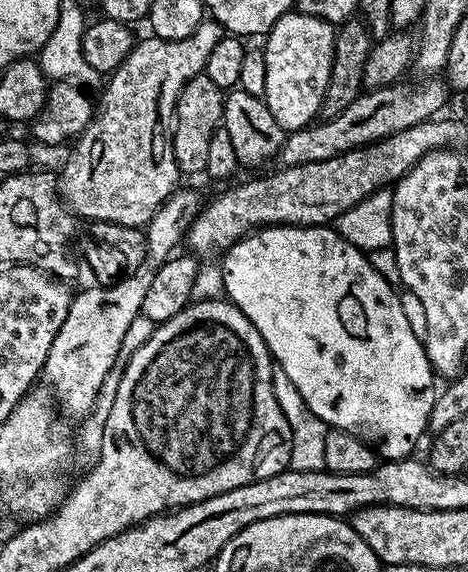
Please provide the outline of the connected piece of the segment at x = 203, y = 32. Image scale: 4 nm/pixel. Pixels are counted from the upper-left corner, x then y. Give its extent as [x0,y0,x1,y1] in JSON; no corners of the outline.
[57,21,223,229]

